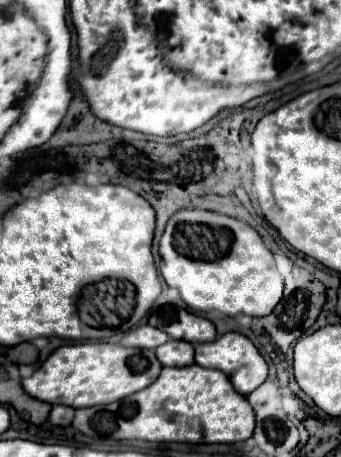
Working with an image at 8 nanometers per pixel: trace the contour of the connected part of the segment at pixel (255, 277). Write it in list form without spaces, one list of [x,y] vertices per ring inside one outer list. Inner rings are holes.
[[[181,209],[167,223],[167,229],[159,243],[159,253],[161,275],[165,283],[177,289],[181,293],[181,299],[195,311],[219,311],[227,317],[235,317],[239,313],[251,317],[265,317],[269,315],[269,311],[273,311],[273,307],[279,303],[283,295],[283,279],[275,267],[273,253],[263,245],[255,229],[233,217],[203,209]]]

